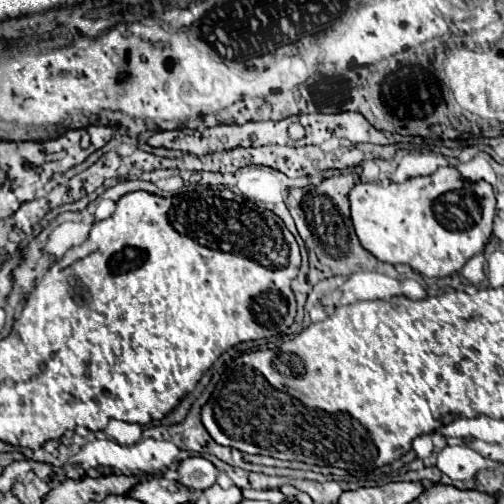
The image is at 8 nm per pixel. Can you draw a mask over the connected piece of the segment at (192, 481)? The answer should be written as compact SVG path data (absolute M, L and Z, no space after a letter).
M189 457L179 465L179 481L193 491L203 491L215 485L219 473L221 471L205 457Z

